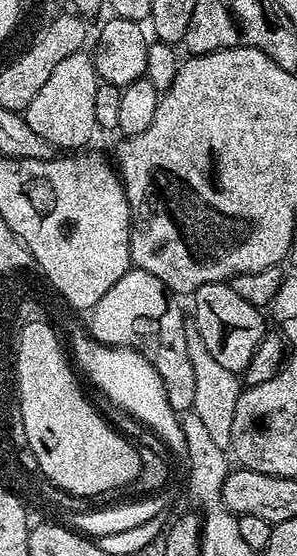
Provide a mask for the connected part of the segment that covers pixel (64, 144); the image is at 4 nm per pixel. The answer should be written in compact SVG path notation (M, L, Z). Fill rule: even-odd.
M80 51L65 55L49 75L49 80L41 86L41 91L29 103L25 116L29 127L41 135L59 151L79 151L94 133L97 126L94 119L94 104L100 84L99 72L95 70L92 54Z

